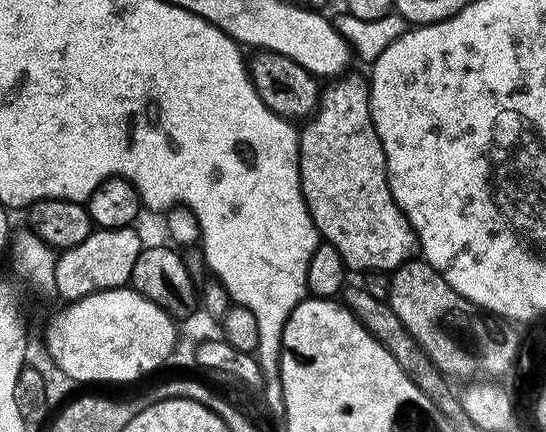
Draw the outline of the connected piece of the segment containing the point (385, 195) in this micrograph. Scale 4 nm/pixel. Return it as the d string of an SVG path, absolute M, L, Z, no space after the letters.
M341 75L336 79L330 80L329 85L320 90L317 98L317 107L315 112L304 122L305 126L300 126L299 140L297 143L297 154L299 155L299 171L301 172L301 190L303 191L303 199L305 206L309 209L309 214L313 220L318 234L324 240L330 241L339 251L339 255L343 255L346 266L350 270L353 269L386 269L392 271L397 269L403 262L414 260L415 254L419 249L417 232L411 227L411 223L405 217L403 210L395 203L395 199L391 195L391 187L389 186L389 177L385 174L385 152L379 143L379 135L375 131L375 127L371 123L371 115L369 114L369 86L366 78L349 77L350 75Z

